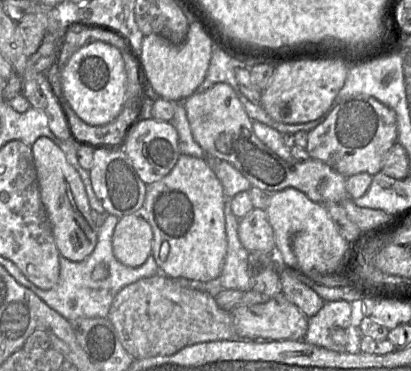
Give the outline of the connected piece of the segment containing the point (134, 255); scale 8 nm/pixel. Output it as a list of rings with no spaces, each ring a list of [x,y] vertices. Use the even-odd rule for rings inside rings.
[[[141,214],[119,218],[113,234],[113,253],[123,265],[143,265],[152,254],[153,231]]]

